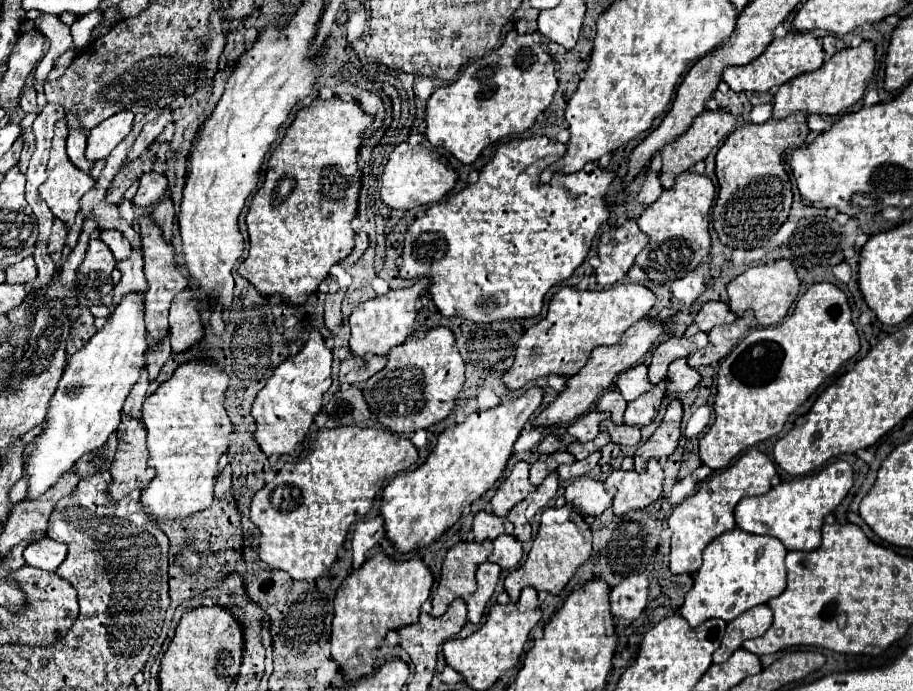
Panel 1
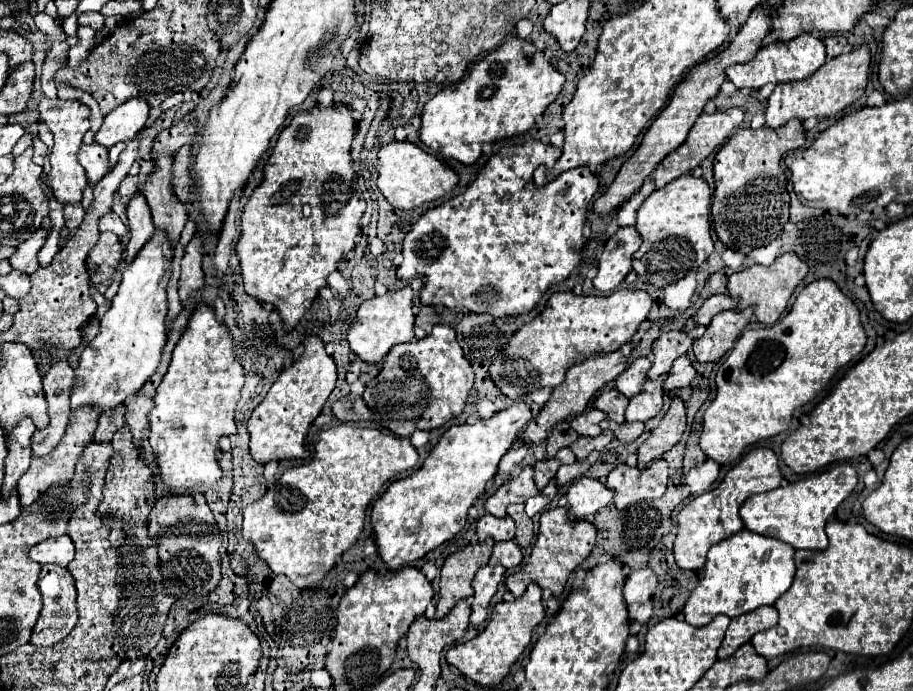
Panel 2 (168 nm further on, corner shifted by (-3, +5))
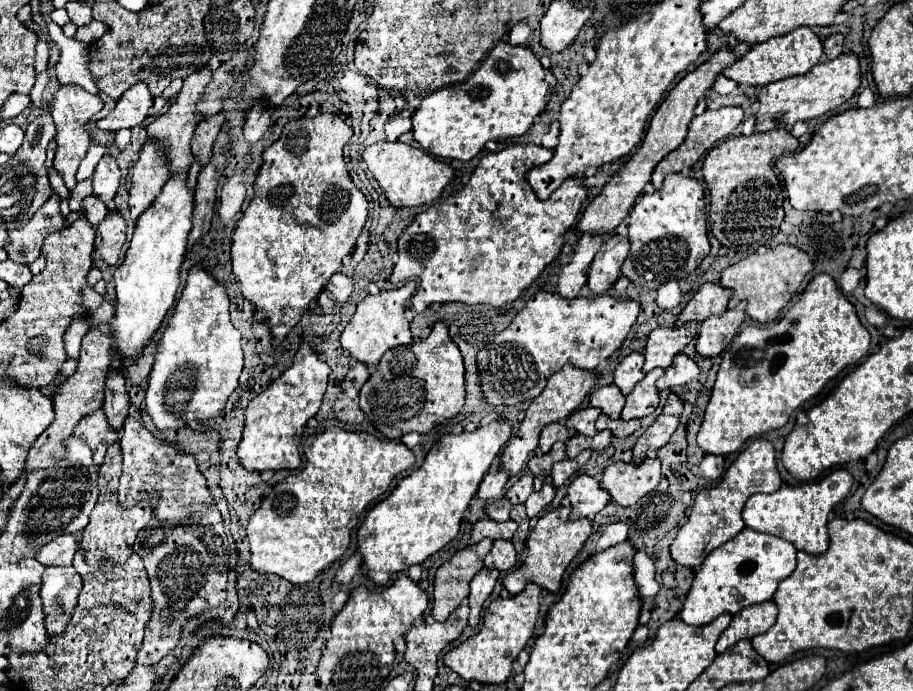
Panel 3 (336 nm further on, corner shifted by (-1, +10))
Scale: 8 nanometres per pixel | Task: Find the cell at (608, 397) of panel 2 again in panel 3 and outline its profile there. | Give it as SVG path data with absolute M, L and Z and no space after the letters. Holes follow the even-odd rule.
M615 385L597 387L591 393L591 405L593 407L599 407L607 417L619 419L621 417L621 411L625 407L625 395Z

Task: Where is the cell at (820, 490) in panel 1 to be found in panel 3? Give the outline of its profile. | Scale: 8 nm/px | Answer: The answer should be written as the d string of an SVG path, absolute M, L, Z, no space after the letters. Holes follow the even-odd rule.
M835 469L815 481L805 481L799 485L781 485L781 489L773 493L751 495L743 507L743 521L749 529L777 535L785 541L791 541L799 551L819 555L825 553L829 545L827 517L831 509L841 499L845 499L845 495L851 491L851 485L853 477L845 469Z

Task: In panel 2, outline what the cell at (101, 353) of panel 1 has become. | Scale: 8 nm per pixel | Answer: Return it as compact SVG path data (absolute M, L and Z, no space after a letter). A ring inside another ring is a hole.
M155 228L153 236L143 244L143 250L139 252L133 262L125 266L123 278L119 282L119 290L115 298L111 300L111 310L101 318L101 328L99 334L89 342L89 346L83 350L79 368L75 370L75 386L71 394L71 408L77 410L79 406L91 406L99 414L105 410L111 410L127 400L127 396L137 394L141 386L153 376L153 372L159 366L161 352L167 340L167 328L165 328L165 318L167 318L167 282L171 280L173 272L173 248L171 240L165 230Z

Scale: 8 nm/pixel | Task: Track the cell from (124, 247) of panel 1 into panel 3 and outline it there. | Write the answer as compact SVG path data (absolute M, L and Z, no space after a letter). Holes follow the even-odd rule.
M91 195L91 197L87 197L87 199L83 201L81 211L83 211L83 215L87 217L87 221L89 221L93 227L95 227L97 223L101 223L101 221L111 213L111 209L109 209L99 197L95 197L95 195Z

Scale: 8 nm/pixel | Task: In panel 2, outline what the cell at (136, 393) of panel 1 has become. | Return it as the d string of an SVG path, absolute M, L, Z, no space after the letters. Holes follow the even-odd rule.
M135 396L129 404L127 404L127 414L125 414L125 424L131 428L133 432L133 446L137 448L137 452L141 454L141 438L143 438L143 430L149 424L149 410L153 408L153 400L147 396Z

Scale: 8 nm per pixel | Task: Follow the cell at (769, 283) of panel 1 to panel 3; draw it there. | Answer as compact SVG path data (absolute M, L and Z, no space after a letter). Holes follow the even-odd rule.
M777 245L761 255L749 255L747 259L741 259L739 263L727 267L721 275L721 285L733 291L729 307L735 307L739 301L747 301L747 315L759 323L769 323L769 321L775 321L779 317L779 313L789 305L793 295L799 291L803 277L807 273L811 273L811 269L813 269L813 263L805 251L801 251L793 245Z

